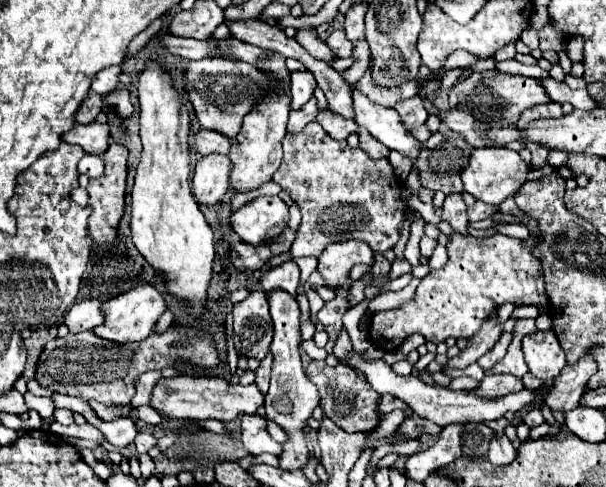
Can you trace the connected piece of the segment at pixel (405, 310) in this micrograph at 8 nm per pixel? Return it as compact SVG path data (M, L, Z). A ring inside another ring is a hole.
M524 215L520 223L534 233L532 245L502 233L494 233L492 237L452 235L448 245L448 263L438 271L430 271L420 281L414 299L400 309L382 311L372 317L368 331L372 343L384 351L396 351L412 333L420 333L436 345L444 343L448 337L468 339L482 329L482 323L502 303L514 303L516 307L536 305L540 309L548 309L542 263L538 257L534 257L534 249L542 243L542 233L534 217Z

